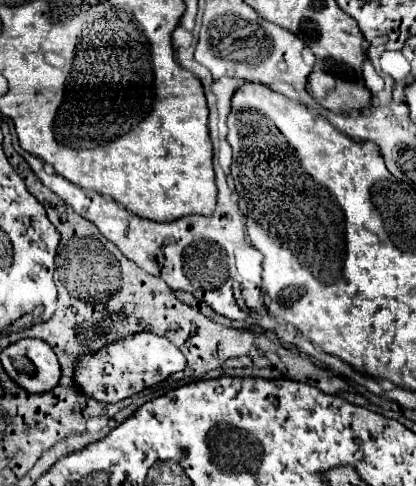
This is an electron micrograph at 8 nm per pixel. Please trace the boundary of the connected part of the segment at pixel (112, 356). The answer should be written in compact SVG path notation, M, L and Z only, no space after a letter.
M140 332L140 334L120 336L118 340L106 344L96 352L80 354L76 362L74 380L82 396L94 398L104 404L112 404L132 394L138 394L184 368L186 368L184 354L168 338L156 336L152 332Z

